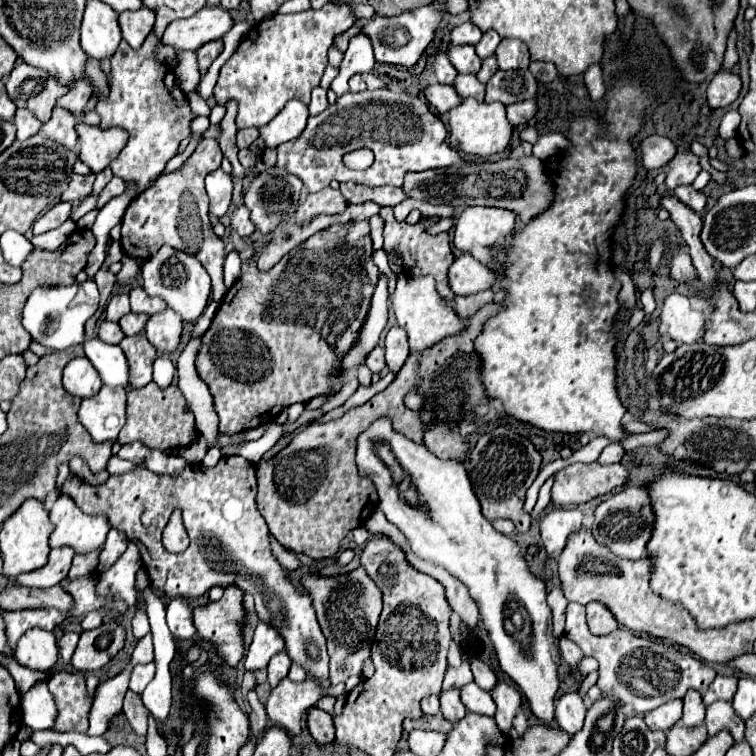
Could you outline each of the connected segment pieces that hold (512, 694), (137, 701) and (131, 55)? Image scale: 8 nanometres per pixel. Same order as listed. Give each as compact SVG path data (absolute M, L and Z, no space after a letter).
M498 682L496 688L492 690L492 698L494 698L496 706L498 706L494 718L500 724L500 730L504 730L504 732L512 730L514 728L512 722L514 722L518 710L522 708L522 696L520 696L520 692L514 686L510 686L510 684Z
M128 690L124 694L124 706L122 706L122 710L124 710L124 714L126 714L132 730L138 736L146 736L146 730L148 730L148 712L146 712L146 708L142 704L142 698L136 692Z
M150 34L144 44L134 50L122 40L116 56L112 56L110 94L96 104L100 128L124 128L128 132L126 146L110 164L114 176L124 178L124 182L136 180L142 192L176 154L178 144L190 134L190 120L196 116L188 106L186 94L182 90L178 92L172 68L154 60L156 42L156 36Z

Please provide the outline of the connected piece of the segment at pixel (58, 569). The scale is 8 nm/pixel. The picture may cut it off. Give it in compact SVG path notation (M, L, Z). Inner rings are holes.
M60 548L60 550L52 550L50 552L50 560L46 566L34 570L34 572L26 572L20 574L16 578L18 586L28 586L28 588L50 588L56 586L58 582L62 582L70 570L72 564L72 548Z

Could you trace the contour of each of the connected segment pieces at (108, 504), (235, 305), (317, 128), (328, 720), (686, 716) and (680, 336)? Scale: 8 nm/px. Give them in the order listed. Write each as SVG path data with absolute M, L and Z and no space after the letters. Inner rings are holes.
M224 456L214 468L206 468L202 464L192 464L186 466L186 470L178 476L158 476L150 470L132 470L128 474L120 476L110 476L106 484L102 486L88 486L82 484L78 478L70 476L62 488L64 494L72 496L76 506L86 512L86 514L104 514L116 530L124 532L128 540L138 544L142 562L150 574L150 588L152 590L162 590L166 598L200 598L204 592L208 592L212 586L228 586L228 584L238 584L242 590L250 592L256 600L256 612L258 618L266 624L270 624L286 642L286 652L292 662L300 664L308 676L324 682L328 680L328 652L326 652L326 638L318 626L312 600L308 594L302 594L294 590L294 586L288 582L282 566L270 552L268 544L268 526L262 518L262 514L256 508L256 492L258 492L258 482L256 482L256 468L252 462L248 462L242 456ZM180 508L182 510L182 520L186 526L186 532L190 536L190 546L182 554L172 554L164 548L162 544L162 532L170 520L170 514Z
M358 222L354 226L342 226L342 224L334 224L318 234L314 234L312 238L308 238L304 244L296 246L292 252L288 252L272 270L268 272L260 272L256 266L248 264L246 260L252 256L252 248L242 250L242 274L236 280L236 288L232 286L224 300L222 300L222 308L218 308L212 326L206 330L204 338L202 338L202 346L196 358L196 370L200 374L200 378L208 384L212 396L214 396L214 410L220 418L220 432L222 434L236 434L242 430L250 430L256 426L264 426L268 422L272 422L284 408L288 408L290 404L296 402L308 402L310 398L318 396L318 394L328 394L328 392L336 392L342 388L342 378L340 378L340 360L344 356L344 352L348 352L348 348L354 344L356 340L356 332L360 330L360 324L364 322L364 316L370 308L370 298L374 292L374 286L378 282L378 266L372 262L372 240L370 240L370 228L368 222Z
M380 88L380 90L364 90L358 94L344 94L336 100L336 104L328 106L320 116L310 116L306 130L302 132L300 138L290 140L288 144L282 144L276 148L278 160L276 160L276 168L282 168L294 176L298 176L304 186L310 192L316 192L324 186L328 186L332 180L336 182L356 182L356 184L364 184L364 186L402 186L404 180L404 172L412 170L412 172L420 172L420 170L430 170L430 168L446 168L446 166L454 166L460 164L462 158L460 154L450 148L450 144L446 142L446 126L442 124L442 120L438 116L434 116L430 112L430 108L426 106L426 102L422 102L420 98L414 96L406 96L404 92L394 92L388 88ZM356 148L370 148L374 152L374 164L364 170L364 172L354 172L348 170L342 164L342 154L356 150Z
M312 708L308 712L308 730L320 746L326 746L326 744L334 742L334 734L336 734L334 720L328 712L324 712L320 708Z
M688 690L684 696L684 714L682 714L684 726L700 726L704 724L704 702L698 690Z
M670 294L660 314L660 334L668 334L678 344L694 344L702 336L706 314L692 308L690 298Z

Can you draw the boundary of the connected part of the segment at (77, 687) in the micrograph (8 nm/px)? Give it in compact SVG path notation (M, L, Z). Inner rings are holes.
M58 672L48 680L48 688L54 696L56 702L56 720L54 720L54 730L58 732L86 732L88 730L88 712L90 712L90 704L92 700L88 700L86 694L86 686L84 686L84 674L82 672Z

